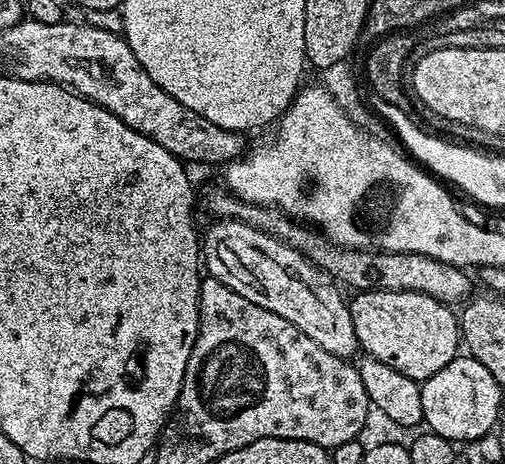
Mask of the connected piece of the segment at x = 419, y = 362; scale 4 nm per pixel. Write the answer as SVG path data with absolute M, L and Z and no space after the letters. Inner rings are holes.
M359 291L353 301L349 301L352 322L355 323L356 338L359 349L365 355L376 358L392 370L400 370L408 378L424 381L432 378L436 370L444 370L448 362L452 362L460 352L460 320L455 309L442 304L436 298L428 298L428 294L419 292L367 292Z

